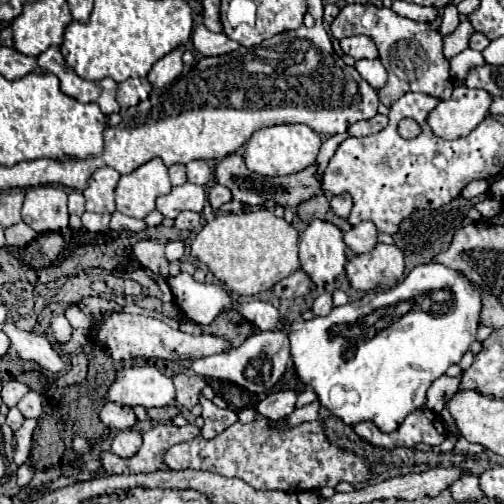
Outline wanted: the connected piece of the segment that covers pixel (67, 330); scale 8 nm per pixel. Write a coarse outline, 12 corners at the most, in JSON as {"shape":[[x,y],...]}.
{"shape":[[64,315],[52,319],[52,331],[58,343],[68,343],[72,327]]}

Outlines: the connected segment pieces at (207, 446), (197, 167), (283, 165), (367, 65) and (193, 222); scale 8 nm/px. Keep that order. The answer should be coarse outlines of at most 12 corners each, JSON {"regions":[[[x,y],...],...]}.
{"regions":[[[264,417],[166,453],[170,469],[240,477],[254,489],[318,491],[370,479],[320,421]],[[190,161],[188,181],[204,187],[210,181],[206,161]],[[272,125],[244,145],[250,171],[292,175],[316,163],[320,135]],[[358,59],[356,69],[374,89],[386,85],[380,59]],[[182,211],[176,229],[194,231],[200,227],[200,215]]]}

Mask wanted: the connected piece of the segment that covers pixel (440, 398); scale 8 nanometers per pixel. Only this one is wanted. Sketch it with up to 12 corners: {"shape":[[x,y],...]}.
{"shape":[[460,377],[436,379],[428,389],[426,407],[440,413],[458,391]]}

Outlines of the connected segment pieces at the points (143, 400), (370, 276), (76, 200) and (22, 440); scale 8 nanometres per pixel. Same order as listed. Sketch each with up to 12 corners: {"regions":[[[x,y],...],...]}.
{"regions":[[[156,367],[116,373],[108,401],[128,407],[174,403],[172,377]],[[378,243],[346,263],[354,289],[384,291],[404,275],[396,245]],[[80,191],[68,195],[70,215],[84,213],[84,195]],[[26,419],[14,433],[14,463],[28,461],[34,419]]]}

